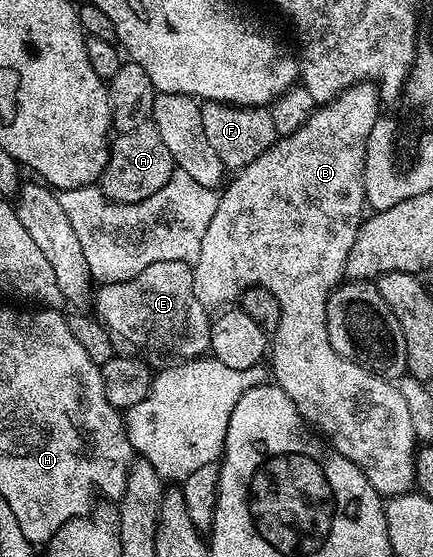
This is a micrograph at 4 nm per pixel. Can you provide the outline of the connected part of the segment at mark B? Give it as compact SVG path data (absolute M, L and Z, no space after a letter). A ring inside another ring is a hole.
M370 81L357 82L353 86L348 86L332 102L324 102L314 110L305 120L305 124L301 124L301 128L297 128L292 134L282 135L268 150L261 152L261 156L257 156L257 160L253 160L253 164L238 171L232 177L235 179L231 183L228 181L222 187L217 212L213 212L213 220L209 220L209 228L205 228L205 240L201 240L201 256L197 256L197 260L193 263L193 288L197 292L197 300L201 300L201 304L208 308L226 307L254 286L269 288L269 292L273 292L273 296L277 296L277 300L281 304L281 324L277 324L277 328L273 332L273 341L269 346L269 370L273 375L274 385L280 386L289 396L289 400L293 400L293 404L304 422L314 427L324 439L329 440L329 444L337 452L341 452L341 456L345 456L350 462L357 464L357 468L361 468L361 472L369 480L369 484L373 484L373 488L379 495L394 496L408 493L416 485L417 439L409 417L409 408L405 405L405 396L401 396L398 385L394 381L378 378L376 374L370 374L365 368L345 360L345 356L338 354L333 348L333 344L329 344L329 332L327 331L327 301L331 291L344 281L349 260L349 248L353 248L353 240L357 240L359 227L365 221L365 213L363 214L367 201L363 187L365 144L369 140L369 132L372 130L373 124L377 124L377 120L381 117L379 106L381 107L379 91Z

